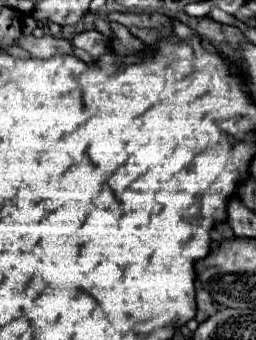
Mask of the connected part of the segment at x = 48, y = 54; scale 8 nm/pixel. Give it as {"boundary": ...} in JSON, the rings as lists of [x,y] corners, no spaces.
{"boundary":[[[22,36],[18,40],[18,46],[28,50],[34,58],[52,58],[56,54],[68,54],[74,56],[74,46],[66,38],[54,38],[54,36],[44,36],[44,38],[34,38],[34,36]]]}

